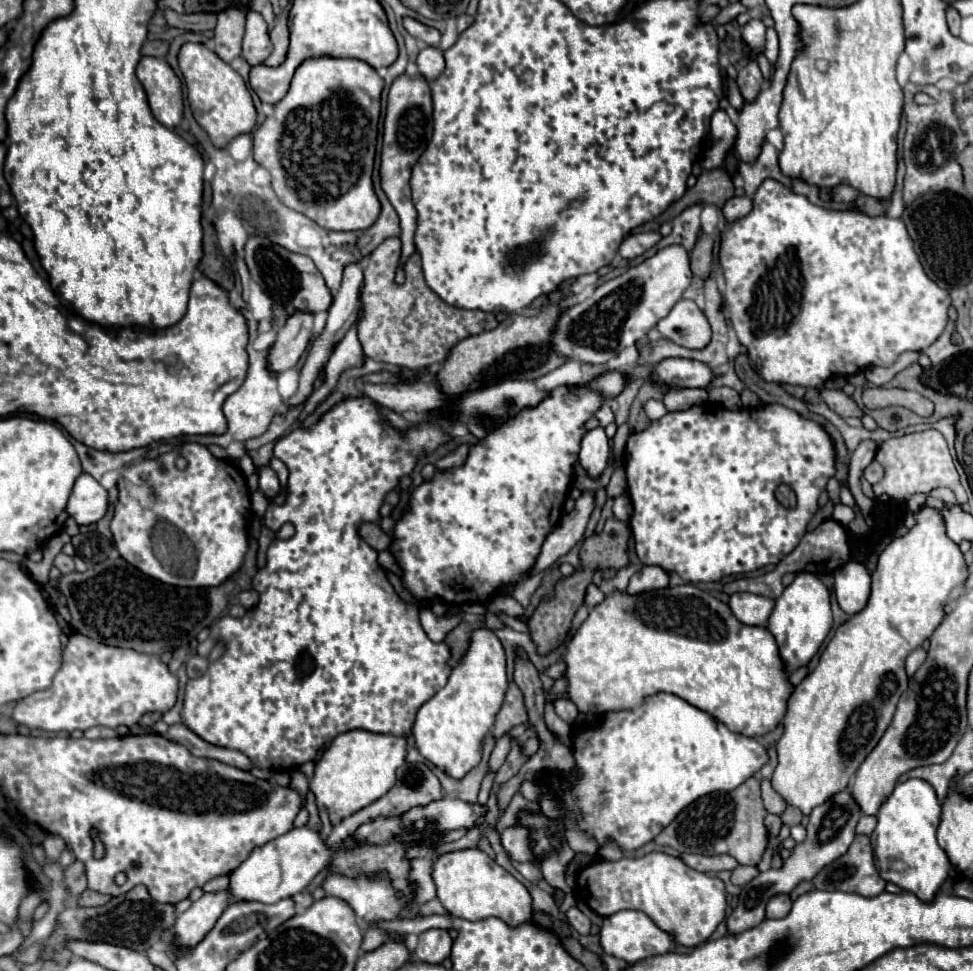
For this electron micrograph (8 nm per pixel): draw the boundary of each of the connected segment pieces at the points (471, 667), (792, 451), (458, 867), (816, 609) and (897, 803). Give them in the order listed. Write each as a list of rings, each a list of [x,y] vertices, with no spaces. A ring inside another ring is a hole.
[[[476,628],[470,638],[468,652],[464,658],[458,662],[456,668],[452,668],[450,678],[442,690],[438,690],[416,714],[414,722],[414,740],[418,752],[430,760],[436,768],[444,770],[450,778],[462,780],[478,762],[480,762],[480,746],[484,736],[490,732],[494,724],[494,716],[502,706],[504,694],[508,688],[508,678],[506,678],[506,654],[504,648],[498,640],[498,636],[492,630],[486,628]]]
[[[706,404],[706,406],[692,406],[690,410],[682,410],[682,412],[668,412],[660,420],[654,420],[646,430],[642,430],[638,434],[630,434],[628,444],[626,444],[626,476],[628,476],[628,494],[632,500],[632,508],[634,508],[630,528],[632,528],[632,536],[634,536],[634,544],[636,544],[634,548],[636,548],[640,562],[662,566],[668,572],[676,572],[686,582],[716,582],[724,576],[748,574],[758,568],[764,568],[768,564],[778,564],[784,556],[788,556],[796,548],[796,544],[800,542],[800,538],[806,532],[808,520],[812,518],[812,514],[818,508],[820,492],[826,488],[828,478],[834,476],[834,448],[832,448],[830,436],[822,430],[820,424],[802,418],[794,410],[788,410],[780,404],[768,404],[762,410],[746,408],[746,410],[738,410],[738,412],[732,412],[726,408],[716,410],[716,406]],[[778,484],[788,484],[796,492],[798,506],[794,510],[782,508],[776,502],[774,490],[778,488]]]
[[[458,850],[452,854],[440,856],[438,862],[434,864],[432,876],[434,876],[434,884],[438,888],[438,900],[448,910],[448,914],[454,918],[482,920],[482,918],[494,916],[494,918],[504,920],[512,928],[526,924],[526,922],[532,922],[532,896],[530,896],[530,892],[524,888],[524,884],[520,884],[512,874],[508,874],[504,868],[500,868],[490,856],[486,856],[480,850]]]
[[[808,572],[798,574],[794,578],[794,582],[790,586],[786,586],[782,596],[776,600],[766,628],[776,638],[780,658],[784,662],[786,672],[806,666],[810,662],[810,658],[820,650],[822,642],[826,640],[826,636],[832,628],[828,588],[814,574],[808,574]]]
[[[908,778],[898,782],[892,794],[882,802],[876,830],[872,832],[872,850],[880,876],[886,882],[894,882],[902,890],[916,894],[922,902],[930,902],[942,882],[948,878],[950,860],[936,842],[936,828],[940,822],[940,804],[936,792],[924,780]]]

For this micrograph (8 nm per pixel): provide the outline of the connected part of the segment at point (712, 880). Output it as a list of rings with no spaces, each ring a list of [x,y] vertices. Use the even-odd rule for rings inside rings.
[[[650,852],[644,858],[622,858],[618,862],[596,862],[594,866],[588,866],[578,876],[578,888],[586,900],[586,904],[598,912],[600,916],[610,916],[618,910],[638,910],[648,914],[654,924],[672,934],[674,942],[680,946],[694,948],[702,942],[706,942],[716,926],[726,918],[726,886],[720,878],[708,876],[702,872],[696,872],[688,868],[680,858],[662,854],[662,852]]]

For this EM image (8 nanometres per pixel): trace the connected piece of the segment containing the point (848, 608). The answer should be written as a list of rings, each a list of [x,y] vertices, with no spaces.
[[[850,562],[836,570],[834,574],[834,592],[840,608],[846,614],[856,614],[866,606],[870,596],[870,574],[864,564]]]

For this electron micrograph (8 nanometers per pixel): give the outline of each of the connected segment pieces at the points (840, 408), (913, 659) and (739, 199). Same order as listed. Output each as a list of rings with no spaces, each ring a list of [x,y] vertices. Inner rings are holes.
[[[820,388],[820,398],[822,402],[828,404],[830,410],[834,410],[838,416],[846,418],[846,416],[862,416],[862,410],[854,404],[854,400],[850,396],[846,396],[842,390],[828,390],[828,388]]]
[[[916,648],[908,658],[906,658],[906,674],[912,678],[912,674],[918,670],[918,666],[926,660],[926,650],[924,648]]]
[[[734,196],[722,206],[722,214],[728,224],[748,216],[748,212],[752,212],[752,200],[748,196]]]

